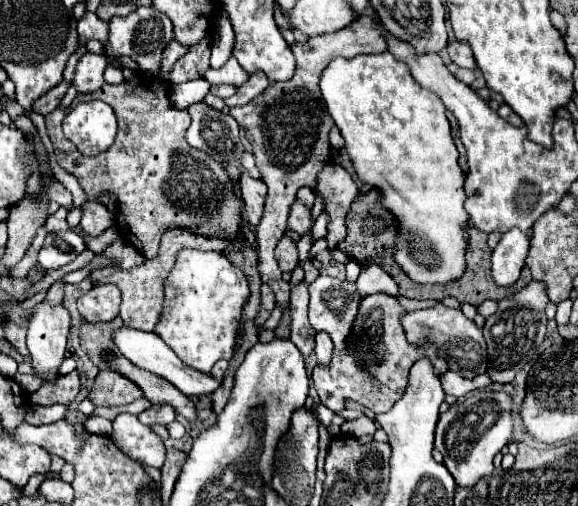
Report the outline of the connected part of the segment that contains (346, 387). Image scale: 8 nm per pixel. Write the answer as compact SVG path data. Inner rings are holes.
M372 294L362 298L356 320L352 324L352 332L346 338L346 348L332 352L332 360L328 364L316 364L312 378L314 386L318 390L318 396L324 406L332 410L346 408L346 400L354 400L358 404L364 404L372 408L374 412L388 412L396 400L402 398L404 388L408 384L408 372L410 366L422 356L432 358L436 376L442 376L448 368L446 362L436 358L436 354L430 356L432 350L428 348L414 348L406 342L404 328L400 324L402 306L394 296L388 294ZM372 378L378 380L378 384L372 382Z

